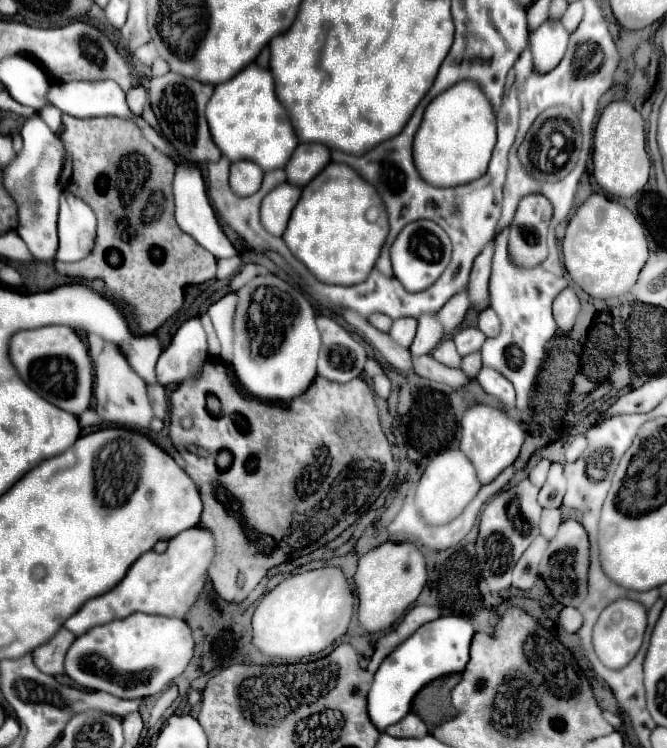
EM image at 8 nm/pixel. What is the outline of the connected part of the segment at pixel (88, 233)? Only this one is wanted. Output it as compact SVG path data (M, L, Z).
M73 194L61 196L59 210L59 250L57 260L73 262L85 258L93 248L95 238L95 214L93 210Z

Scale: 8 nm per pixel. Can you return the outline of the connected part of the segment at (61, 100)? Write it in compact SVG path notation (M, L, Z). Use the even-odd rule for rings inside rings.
M111 80L103 82L67 82L53 84L47 92L49 104L61 112L77 118L91 116L117 116L131 118L125 102L125 92Z

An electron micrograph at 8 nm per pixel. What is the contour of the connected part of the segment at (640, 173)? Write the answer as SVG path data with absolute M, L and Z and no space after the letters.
M611 102L599 116L593 138L593 176L595 182L611 196L631 198L647 184L649 156L645 152L643 118L629 102Z

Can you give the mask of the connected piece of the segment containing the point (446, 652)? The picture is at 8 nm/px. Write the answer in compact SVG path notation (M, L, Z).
M441 616L423 624L411 638L399 644L375 672L367 694L367 714L371 716L373 726L383 732L387 726L397 724L411 710L411 700L425 684L447 674L463 672L469 662L469 644L473 634L475 630L467 618Z

